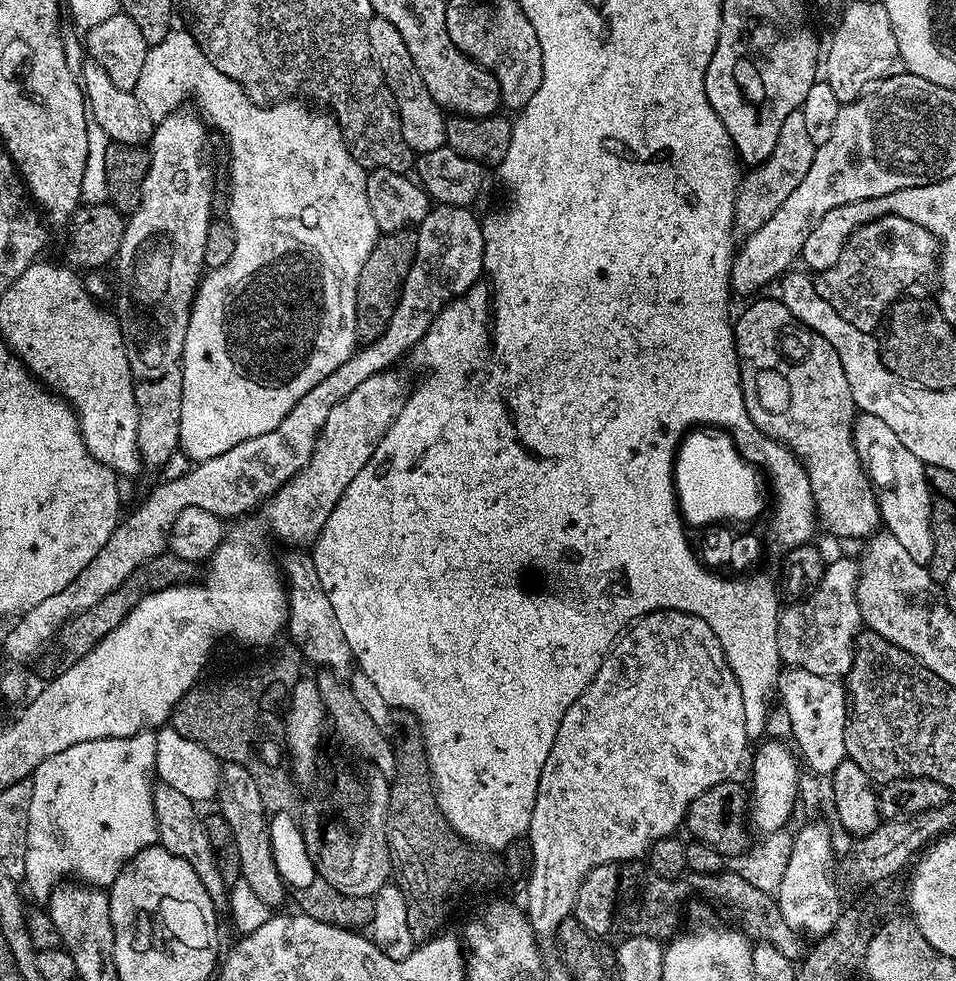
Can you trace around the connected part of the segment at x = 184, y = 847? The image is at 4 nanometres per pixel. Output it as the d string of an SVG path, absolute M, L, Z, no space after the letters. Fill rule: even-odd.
M157 783L152 789L154 798L154 814L156 815L156 825L158 826L159 847L170 850L170 854L178 854L178 858L186 858L190 866L194 866L194 874L206 886L206 894L214 902L218 910L229 907L230 885L222 878L218 870L218 862L214 858L214 850L210 846L210 834L206 834L204 816L193 800L182 794L181 791L174 789L165 783Z

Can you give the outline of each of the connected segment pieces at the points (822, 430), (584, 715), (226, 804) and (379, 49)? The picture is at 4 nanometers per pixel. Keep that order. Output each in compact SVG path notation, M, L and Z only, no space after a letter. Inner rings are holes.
M764 298L753 299L749 303L753 304L734 320L734 356L740 361L740 385L746 410L762 434L788 445L800 460L800 465L806 470L806 478L810 478L819 523L823 527L825 524L831 535L845 542L863 541L875 536L882 524L880 502L854 446L854 422L858 409L854 394L850 394L850 382L846 382L846 373L842 371L842 362L838 362L838 354L834 354L834 346L804 324L799 324L779 298L760 299Z
M671 610L647 612L621 635L620 639L613 644L608 657L602 662L594 682L576 699L574 706L566 710L558 726L558 738L554 738L550 758L546 758L546 766L542 766L542 778L538 782L534 814L530 818L526 837L532 843L534 850L532 870L526 880L528 883L526 915L537 937L555 937L560 923L573 915L578 890L586 874L590 874L594 866L636 862L647 857L648 852L659 840L673 835L677 831L675 828L685 823L690 802L694 802L698 794L710 790L710 786L718 786L724 780L733 779L737 775L735 772L739 770L740 763L744 760L744 751L748 748L748 724L750 724L750 718L742 710L742 690L738 690L738 682L726 662L724 647L718 642L714 630L710 630L710 626L706 626L702 618Z
M225 763L220 774L220 789L218 793L219 815L226 818L232 827L234 842L238 842L240 855L240 874L242 879L250 884L252 890L262 902L269 906L276 906L284 900L286 885L279 876L278 868L274 864L274 850L271 848L270 816L264 811L262 794L258 785L250 774L238 764Z
M373 15L370 22L370 50L376 64L382 70L386 86L392 92L396 109L400 115L402 138L406 138L406 146L414 154L438 150L448 143L446 138L446 113L443 108L430 98L430 90L422 82L422 74L418 74L418 66L414 66L414 58L410 58L410 50L406 50L406 42L402 42L402 34L386 18Z

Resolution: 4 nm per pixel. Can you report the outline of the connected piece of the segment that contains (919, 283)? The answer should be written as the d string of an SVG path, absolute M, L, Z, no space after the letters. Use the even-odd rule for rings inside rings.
M879 216L877 220L862 224L857 232L849 236L842 254L838 254L838 262L815 277L816 289L826 302L830 302L830 306L834 306L834 310L838 310L838 314L842 314L842 318L846 318L846 322L850 322L850 326L875 333L881 327L882 317L907 293L904 292L907 288L924 288L931 280L933 283L937 279L939 258L940 241L930 234L930 230L926 230L926 226L910 222L910 218Z

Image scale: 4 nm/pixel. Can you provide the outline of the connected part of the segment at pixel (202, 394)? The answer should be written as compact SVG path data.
M169 34L160 44L149 47L146 54L146 62L142 65L142 74L138 74L138 82L135 86L138 102L150 114L154 122L164 119L170 112L177 111L180 104L187 96L196 99L195 107L202 113L203 119L209 125L212 124L220 131L219 135L228 142L228 155L232 157L232 201L228 207L226 219L234 226L236 241L234 242L234 254L230 254L230 262L226 266L218 266L211 269L201 279L200 286L196 290L196 298L192 302L192 313L190 322L186 326L186 342L184 343L184 365L182 366L182 418L180 419L180 448L183 455L189 461L199 462L218 458L218 454L226 454L230 446L238 446L246 438L258 438L258 434L270 434L286 414L326 374L338 370L342 362L346 362L358 348L358 337L356 335L356 283L360 277L362 266L366 266L366 258L370 258L370 250L374 250L377 240L382 233L380 227L374 222L374 214L370 211L370 201L366 199L366 178L368 172L350 154L350 150L344 141L344 135L336 123L335 116L327 111L315 112L307 108L307 103L299 99L283 101L279 104L255 104L253 100L244 93L244 87L222 74L208 57L203 55L199 47L192 48L185 58L184 72L176 72L176 64L168 60L176 52L175 35Z

